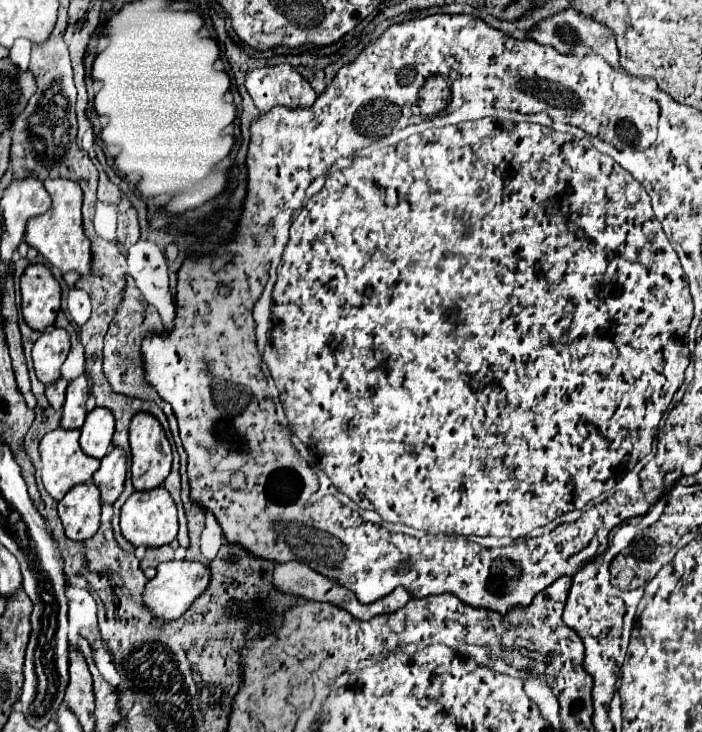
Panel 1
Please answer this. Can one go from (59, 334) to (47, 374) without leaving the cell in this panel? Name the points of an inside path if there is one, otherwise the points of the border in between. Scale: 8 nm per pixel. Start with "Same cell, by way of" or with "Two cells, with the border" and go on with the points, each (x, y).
Same cell, by way of (40, 345)

